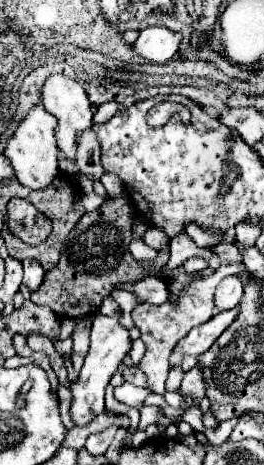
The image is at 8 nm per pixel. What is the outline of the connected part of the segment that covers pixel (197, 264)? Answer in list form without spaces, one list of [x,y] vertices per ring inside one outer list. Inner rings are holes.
[[[189,258],[181,264],[181,268],[187,272],[187,274],[193,274],[193,272],[199,272],[199,270],[205,270],[207,268],[207,262],[203,258]]]

